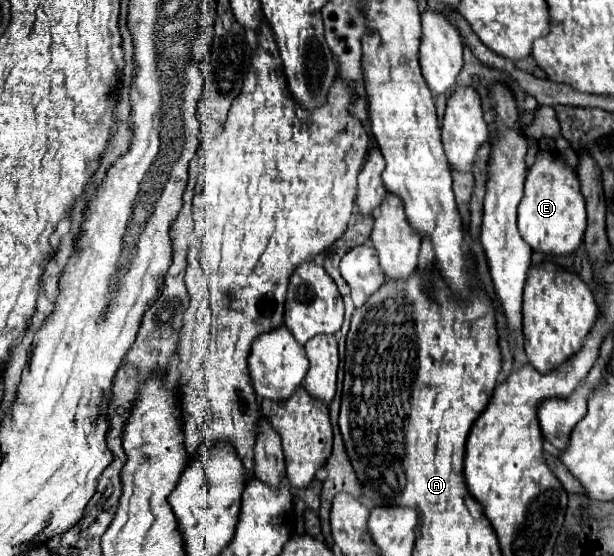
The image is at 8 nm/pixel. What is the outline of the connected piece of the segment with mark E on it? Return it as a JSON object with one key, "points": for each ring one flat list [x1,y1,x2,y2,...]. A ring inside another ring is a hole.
{"points":[[538,154,536,162,528,168,524,198,518,206,518,228,522,238,544,254,570,254,582,244,586,230,584,196,576,170,560,156]]}

